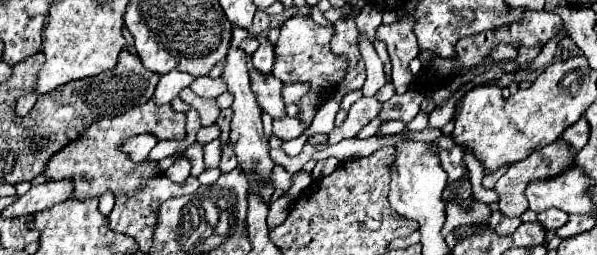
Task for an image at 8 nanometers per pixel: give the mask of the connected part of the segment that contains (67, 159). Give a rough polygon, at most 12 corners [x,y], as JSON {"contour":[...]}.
{"contour":[[148,100],[92,122],[42,174],[76,178],[76,200],[134,194],[162,174],[120,142],[184,140],[186,114]]}

